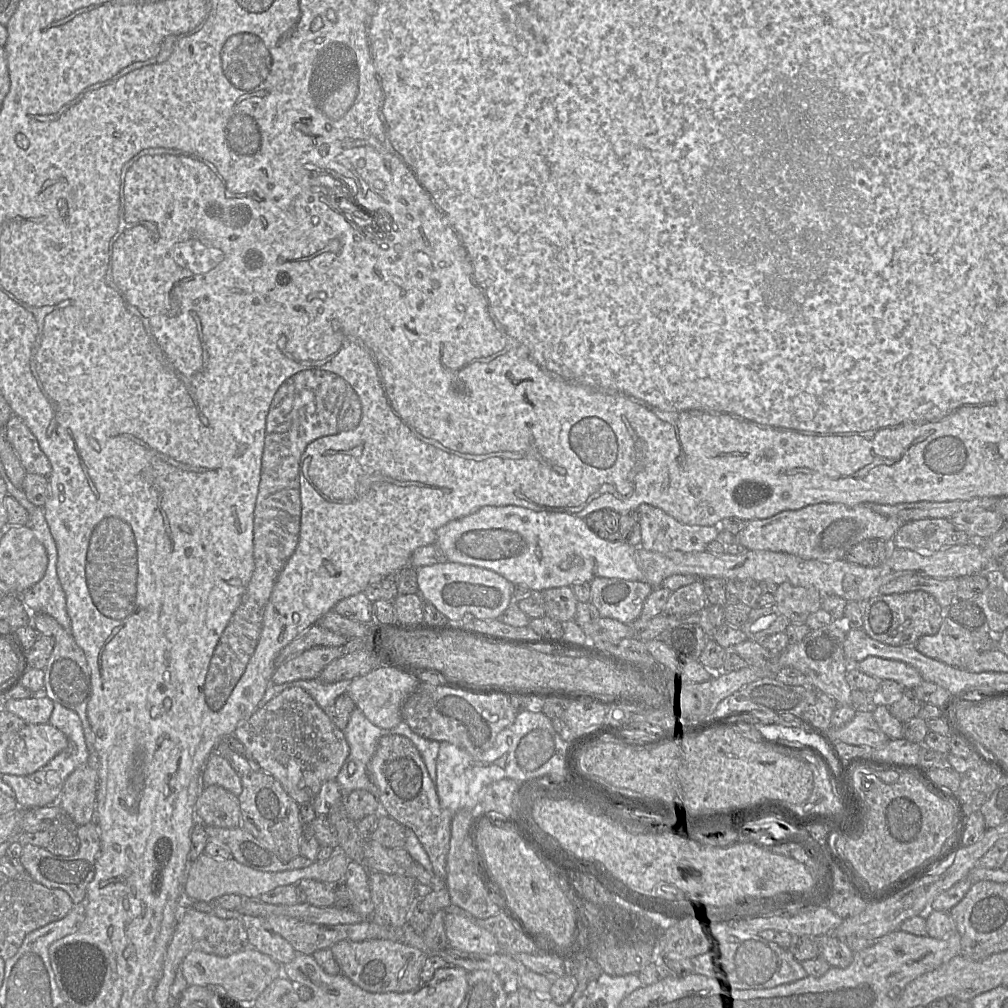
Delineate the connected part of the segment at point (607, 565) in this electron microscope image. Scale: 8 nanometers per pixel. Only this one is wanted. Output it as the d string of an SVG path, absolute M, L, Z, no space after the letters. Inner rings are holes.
M517 505L484 506L477 512L452 520L437 530L435 543L447 561L490 569L514 585L522 584L533 591L573 586L595 578L642 580L636 561L636 548L623 540L609 541L592 531L583 518L568 513L534 511Z

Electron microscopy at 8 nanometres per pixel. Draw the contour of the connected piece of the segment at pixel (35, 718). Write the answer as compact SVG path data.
M41 693L24 699L10 699L5 702L5 710L23 719L26 724L46 724L53 705L54 702Z

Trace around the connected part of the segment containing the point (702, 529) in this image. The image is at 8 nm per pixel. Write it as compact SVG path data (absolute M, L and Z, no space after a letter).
M641 504L636 511L641 529L640 547L648 551L704 552L720 531L718 526L682 524L649 504Z

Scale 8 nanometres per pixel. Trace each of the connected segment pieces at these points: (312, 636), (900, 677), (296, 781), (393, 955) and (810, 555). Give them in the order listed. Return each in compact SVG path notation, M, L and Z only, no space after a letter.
M314 624L286 645L275 659L275 666L283 664L314 647L343 646L348 639L340 634Z
M870 656L851 665L878 680L894 680L905 689L914 689L923 682L920 673L914 667L897 660Z
M300 687L279 693L240 724L233 734L250 752L257 766L278 780L285 792L298 804L312 803L325 782L336 780L350 753L343 731L335 726L311 695Z
M371 939L362 942L339 941L330 950L338 963L341 974L361 989L371 993L405 993L421 983L421 971L427 955L402 942Z
M819 503L799 510L782 511L770 518L751 520L735 537L747 550L783 552L805 560L836 561L845 559L850 549L864 540L892 541L902 525L903 523L898 519L880 515L866 504L846 506L841 503Z

